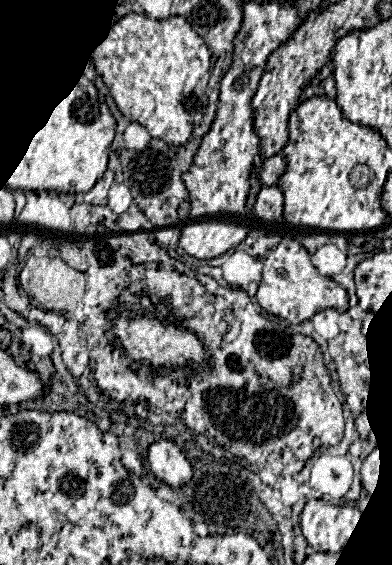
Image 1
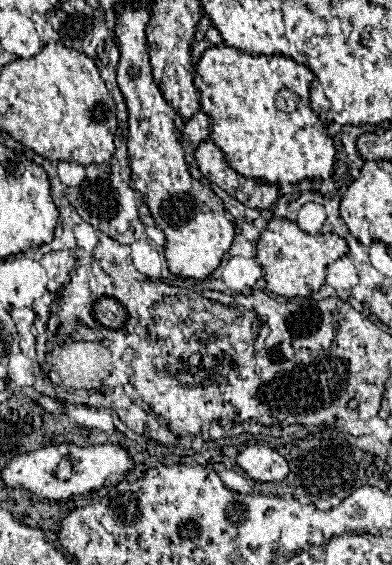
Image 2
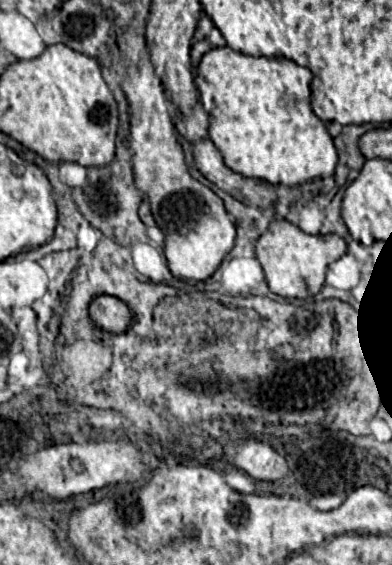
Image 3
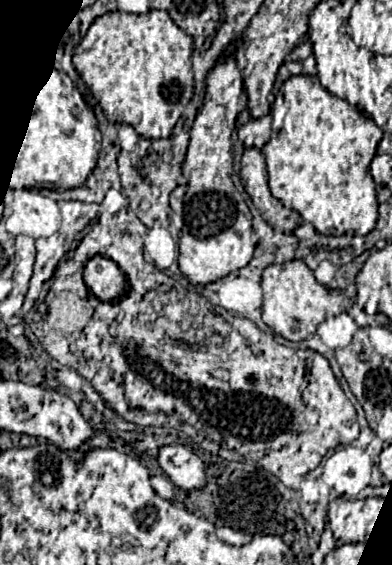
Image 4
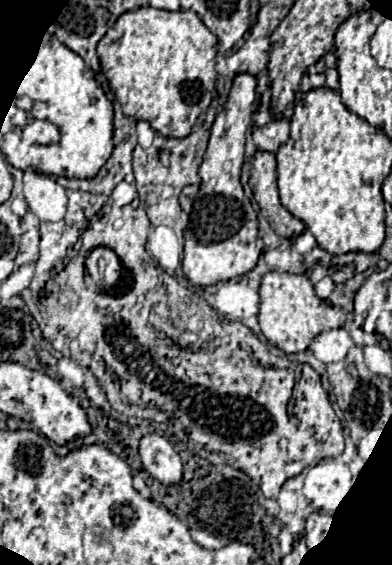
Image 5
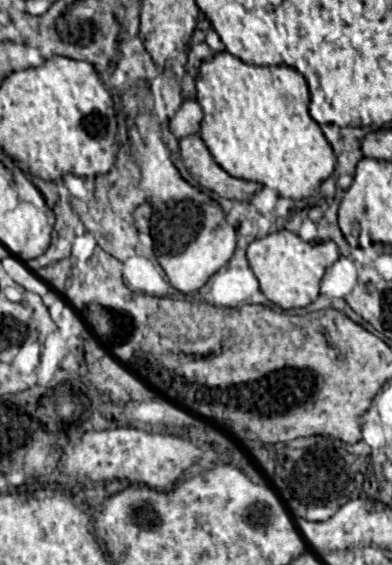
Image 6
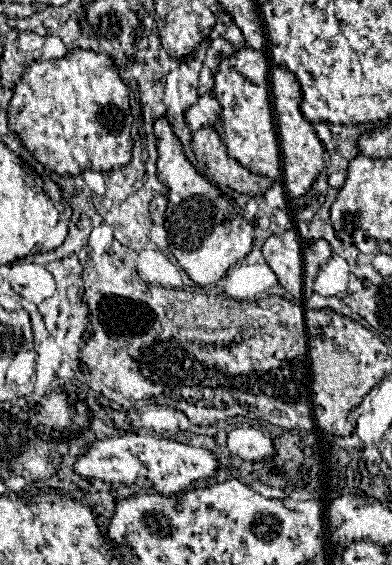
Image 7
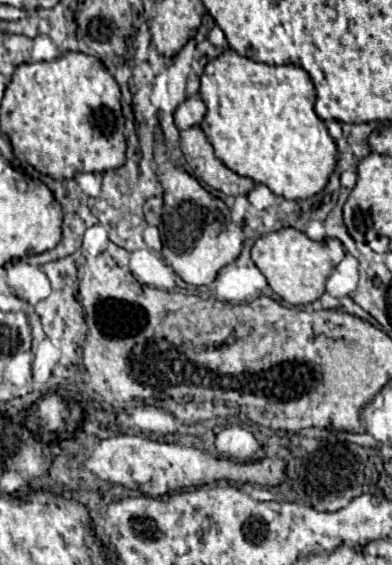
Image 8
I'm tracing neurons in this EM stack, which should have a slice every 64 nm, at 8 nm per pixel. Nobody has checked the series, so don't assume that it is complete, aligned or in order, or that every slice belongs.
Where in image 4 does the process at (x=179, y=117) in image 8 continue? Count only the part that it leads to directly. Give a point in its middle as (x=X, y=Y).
(x=256, y=134)

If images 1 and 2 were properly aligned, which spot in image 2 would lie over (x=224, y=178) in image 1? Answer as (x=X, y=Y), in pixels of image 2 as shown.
(x=161, y=160)

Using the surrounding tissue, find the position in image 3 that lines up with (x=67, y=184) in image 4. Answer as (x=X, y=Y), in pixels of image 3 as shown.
(x=39, y=241)

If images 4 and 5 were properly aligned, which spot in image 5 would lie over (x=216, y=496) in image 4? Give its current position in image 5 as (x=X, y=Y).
(x=194, y=497)

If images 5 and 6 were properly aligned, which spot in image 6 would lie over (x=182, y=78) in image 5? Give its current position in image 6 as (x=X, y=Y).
(x=79, y=116)

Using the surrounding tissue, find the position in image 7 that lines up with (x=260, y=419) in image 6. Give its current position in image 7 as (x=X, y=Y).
(x=284, y=406)

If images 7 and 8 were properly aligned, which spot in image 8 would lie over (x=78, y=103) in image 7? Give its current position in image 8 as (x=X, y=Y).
(x=68, y=104)

